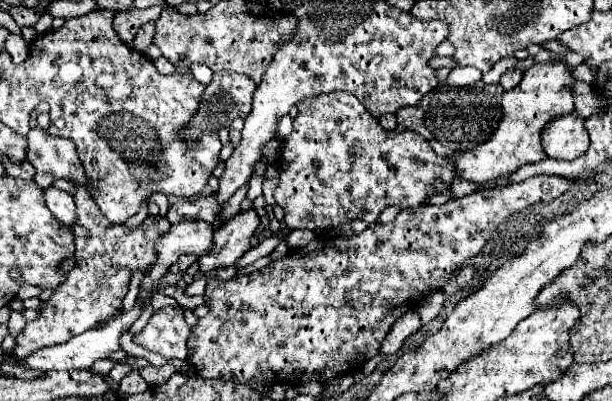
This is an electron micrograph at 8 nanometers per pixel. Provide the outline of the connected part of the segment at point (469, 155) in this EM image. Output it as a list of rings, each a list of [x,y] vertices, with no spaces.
[[[535,63],[527,69],[521,83],[503,93],[503,117],[493,135],[469,151],[453,151],[447,155],[455,165],[455,177],[483,187],[495,179],[513,175],[521,165],[539,163],[545,157],[539,141],[545,123],[557,115],[567,115],[573,111],[571,83],[573,77],[569,75],[569,67],[565,63]]]

